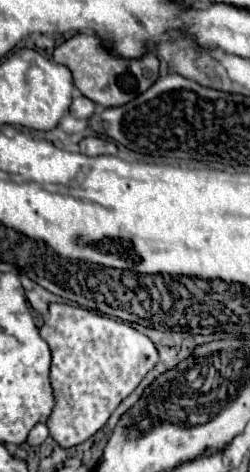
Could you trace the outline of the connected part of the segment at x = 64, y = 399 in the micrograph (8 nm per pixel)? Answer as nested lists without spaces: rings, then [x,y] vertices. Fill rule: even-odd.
[[[64,303],[50,305],[50,317],[40,329],[40,337],[52,351],[50,381],[56,399],[46,425],[50,437],[62,449],[90,439],[108,421],[120,401],[126,399],[158,363],[154,343],[128,323]]]

